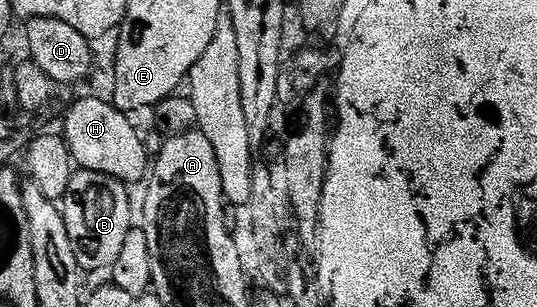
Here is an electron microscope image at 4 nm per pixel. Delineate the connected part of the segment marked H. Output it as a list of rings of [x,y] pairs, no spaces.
[[[82,98],[66,114],[64,137],[70,145],[70,154],[81,169],[95,170],[116,178],[120,182],[133,184],[148,174],[146,146],[138,130],[129,122],[127,115],[102,98]]]

